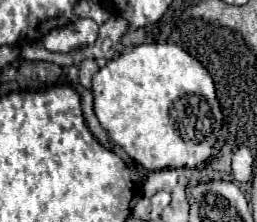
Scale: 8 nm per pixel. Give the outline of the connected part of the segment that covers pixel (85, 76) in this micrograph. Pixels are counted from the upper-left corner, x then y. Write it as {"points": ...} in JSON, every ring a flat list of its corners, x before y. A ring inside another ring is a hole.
{"points":[[92,59,82,61,82,65,80,65,80,83,84,87,88,87,88,89,92,87,92,75,96,73,96,69,98,69,98,65]]}

